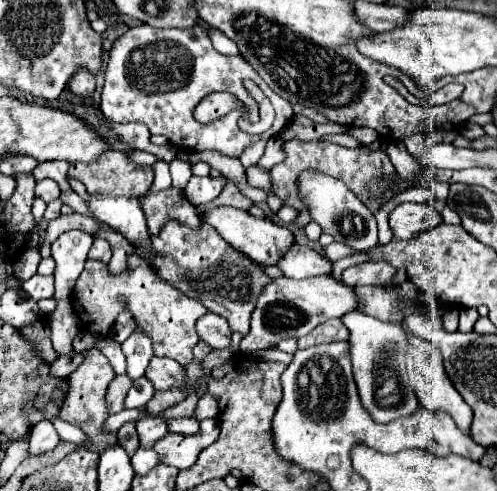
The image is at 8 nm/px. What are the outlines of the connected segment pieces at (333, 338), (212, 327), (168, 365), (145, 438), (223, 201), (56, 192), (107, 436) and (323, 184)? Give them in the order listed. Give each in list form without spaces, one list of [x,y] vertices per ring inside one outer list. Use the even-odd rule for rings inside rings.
[[[334,318],[316,326],[308,336],[300,338],[298,348],[304,350],[314,344],[326,344],[326,342],[338,342],[338,340],[348,340],[348,328],[342,324],[340,318]]]
[[[204,314],[198,322],[196,322],[196,332],[200,336],[202,342],[206,342],[210,348],[226,348],[230,344],[230,326],[224,318],[220,318],[218,314]]]
[[[152,358],[146,368],[146,378],[154,384],[156,390],[170,390],[170,388],[188,388],[188,378],[184,378],[184,366],[170,358]]]
[[[142,418],[140,422],[136,422],[136,430],[138,430],[140,446],[152,448],[156,440],[160,440],[168,432],[168,424],[158,418]]]
[[[227,184],[212,204],[200,206],[200,208],[210,208],[210,206],[234,206],[240,210],[248,210],[252,202],[239,191],[235,184]]]
[[[42,180],[42,182],[36,182],[36,196],[42,198],[44,202],[52,202],[60,198],[60,188],[56,186],[54,180]]]
[[[98,348],[84,350],[82,358],[84,358],[82,364],[68,376],[68,396],[66,396],[64,406],[60,408],[60,418],[64,422],[78,426],[88,436],[88,440],[82,444],[86,450],[102,454],[102,450],[106,450],[108,446],[118,444],[116,434],[104,432],[104,422],[110,416],[108,406],[106,406],[106,388],[114,378],[114,370],[112,370],[110,362],[106,360],[106,356]]]
[[[306,170],[298,178],[298,198],[302,198],[304,206],[310,212],[310,220],[320,224],[322,232],[330,234],[336,242],[342,242],[354,250],[368,250],[378,242],[378,228],[374,214],[344,186],[344,182],[320,174],[318,170]]]

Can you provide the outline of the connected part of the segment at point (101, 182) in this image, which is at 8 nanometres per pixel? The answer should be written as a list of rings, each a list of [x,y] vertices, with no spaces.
[[[108,150],[108,152],[102,152],[98,160],[94,162],[74,162],[70,164],[70,176],[74,180],[80,180],[88,194],[92,196],[124,196],[124,194],[146,194],[152,186],[152,168],[150,166],[138,166],[134,162],[130,162],[126,158],[124,152],[114,152],[114,150]]]

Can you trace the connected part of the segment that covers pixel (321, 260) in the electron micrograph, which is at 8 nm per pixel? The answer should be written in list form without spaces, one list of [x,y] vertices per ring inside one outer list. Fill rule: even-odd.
[[[292,244],[284,252],[284,256],[280,256],[276,266],[286,278],[298,278],[298,280],[332,272],[332,264],[324,256],[302,244]]]

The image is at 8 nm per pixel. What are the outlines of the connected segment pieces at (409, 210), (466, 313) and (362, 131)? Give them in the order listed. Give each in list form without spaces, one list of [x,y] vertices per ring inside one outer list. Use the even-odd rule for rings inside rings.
[[[404,202],[398,204],[390,212],[390,228],[392,232],[406,240],[418,232],[430,230],[442,222],[442,216],[436,214],[430,204],[416,204],[416,202]]]
[[[464,308],[464,310],[460,310],[460,326],[458,326],[458,330],[460,332],[474,330],[474,324],[476,324],[478,318],[480,318],[480,314],[478,314],[476,308]]]
[[[350,128],[350,132],[354,138],[358,138],[360,144],[372,144],[374,140],[378,140],[378,134],[374,130],[368,130],[368,128]]]

